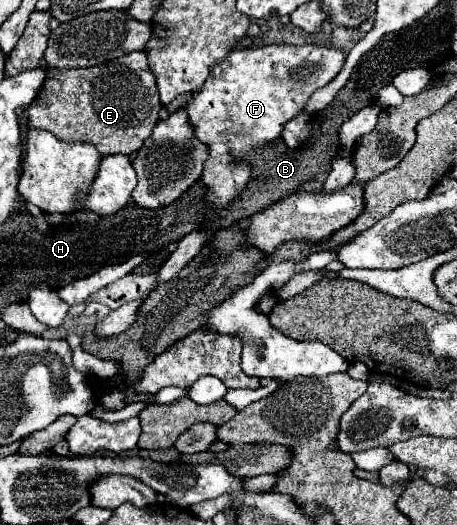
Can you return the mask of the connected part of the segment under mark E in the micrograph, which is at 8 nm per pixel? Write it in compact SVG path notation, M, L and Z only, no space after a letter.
M135 51L107 65L87 69L47 69L45 83L29 107L29 129L51 131L65 143L69 141L91 143L101 157L133 155L143 147L143 141L151 135L155 123L159 121L159 111L161 101L155 75L147 67L147 55L143 51Z

